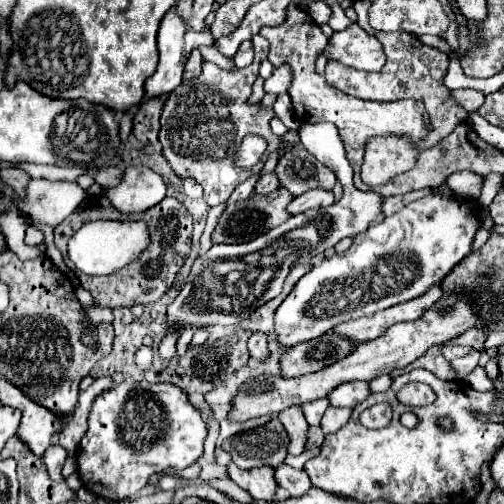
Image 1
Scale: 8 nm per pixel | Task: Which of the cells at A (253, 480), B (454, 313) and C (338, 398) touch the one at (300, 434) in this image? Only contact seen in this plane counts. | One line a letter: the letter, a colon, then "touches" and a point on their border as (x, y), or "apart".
A: apart
B: touches (288, 407)
C: apart

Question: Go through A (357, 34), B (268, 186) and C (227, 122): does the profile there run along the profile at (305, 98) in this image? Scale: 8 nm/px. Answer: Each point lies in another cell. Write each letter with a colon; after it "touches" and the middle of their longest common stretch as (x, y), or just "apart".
A: touches (324, 46)
B: apart
C: touches (268, 43)

